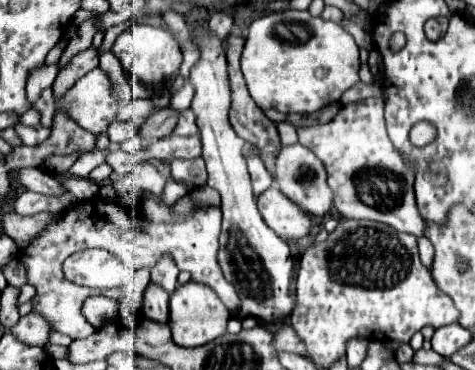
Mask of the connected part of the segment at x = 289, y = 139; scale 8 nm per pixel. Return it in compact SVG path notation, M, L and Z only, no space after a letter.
M278 121L276 123L276 129L278 129L278 135L280 135L282 145L294 145L298 141L296 127L290 121Z

